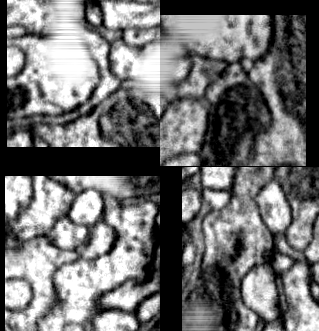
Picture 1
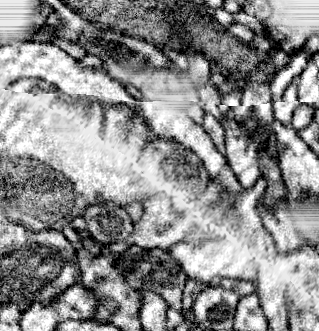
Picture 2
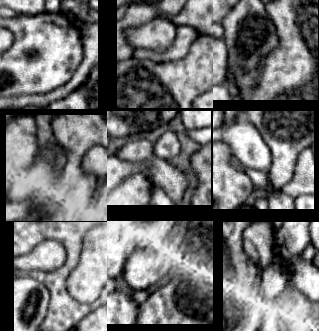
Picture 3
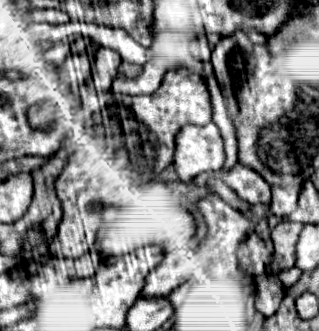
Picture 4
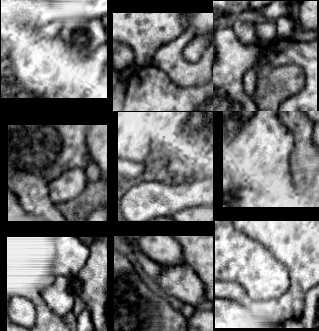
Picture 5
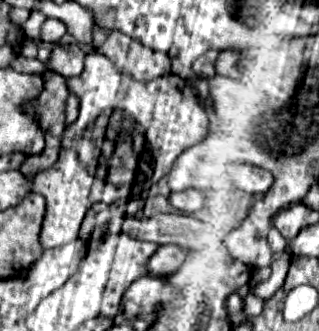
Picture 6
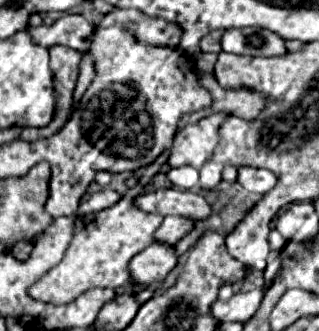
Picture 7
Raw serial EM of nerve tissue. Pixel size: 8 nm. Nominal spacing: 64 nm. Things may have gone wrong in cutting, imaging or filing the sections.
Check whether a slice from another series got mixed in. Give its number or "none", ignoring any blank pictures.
2

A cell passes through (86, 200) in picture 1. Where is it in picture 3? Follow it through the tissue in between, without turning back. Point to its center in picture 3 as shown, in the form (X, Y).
(99, 161)

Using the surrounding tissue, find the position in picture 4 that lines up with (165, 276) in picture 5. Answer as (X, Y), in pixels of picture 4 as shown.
(172, 300)

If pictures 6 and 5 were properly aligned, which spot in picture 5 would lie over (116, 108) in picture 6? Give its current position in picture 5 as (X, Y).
(211, 97)

